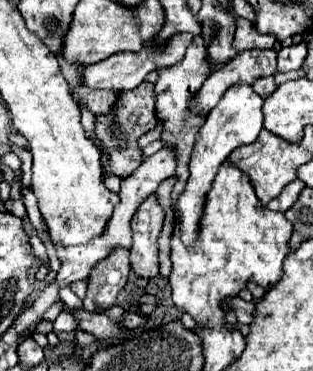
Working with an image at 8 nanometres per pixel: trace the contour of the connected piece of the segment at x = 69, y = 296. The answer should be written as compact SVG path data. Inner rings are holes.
M64 287L64 289L60 291L60 301L62 301L66 307L70 307L70 309L80 309L80 307L82 307L82 301L76 297L74 291L70 291L70 287Z

